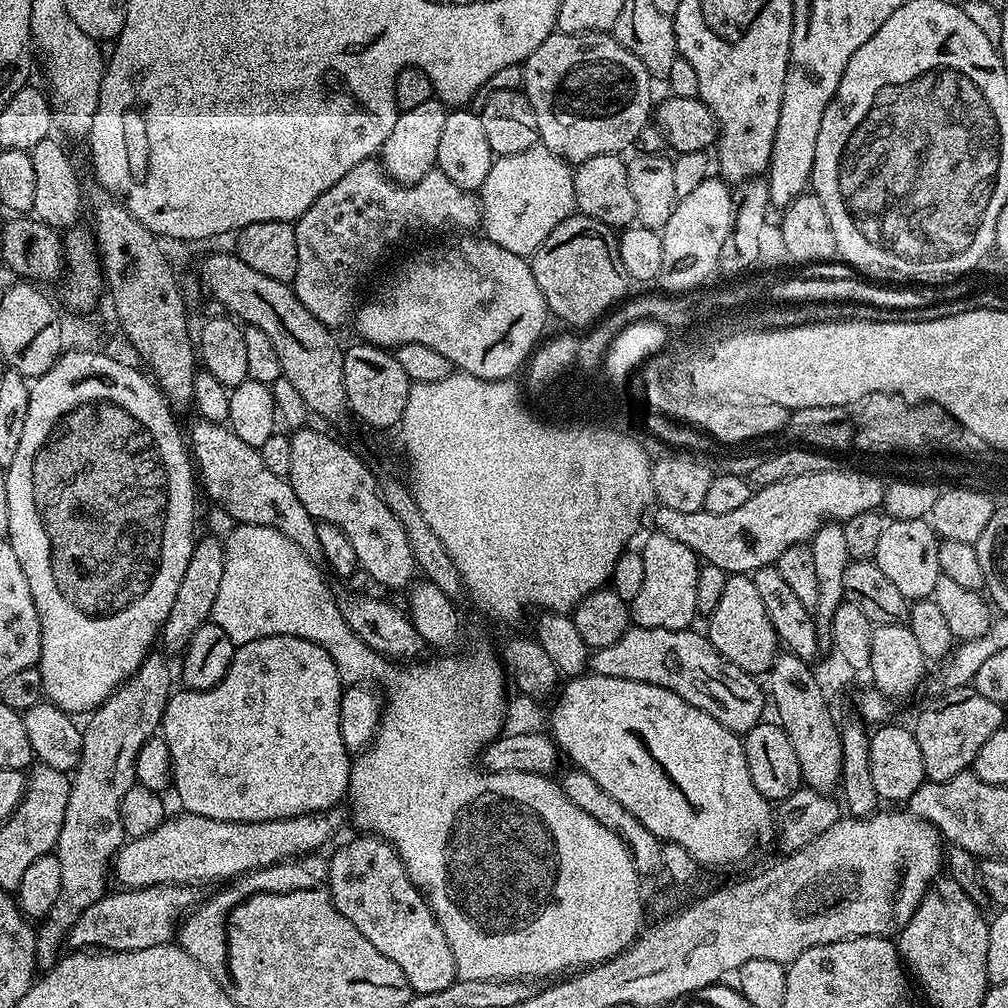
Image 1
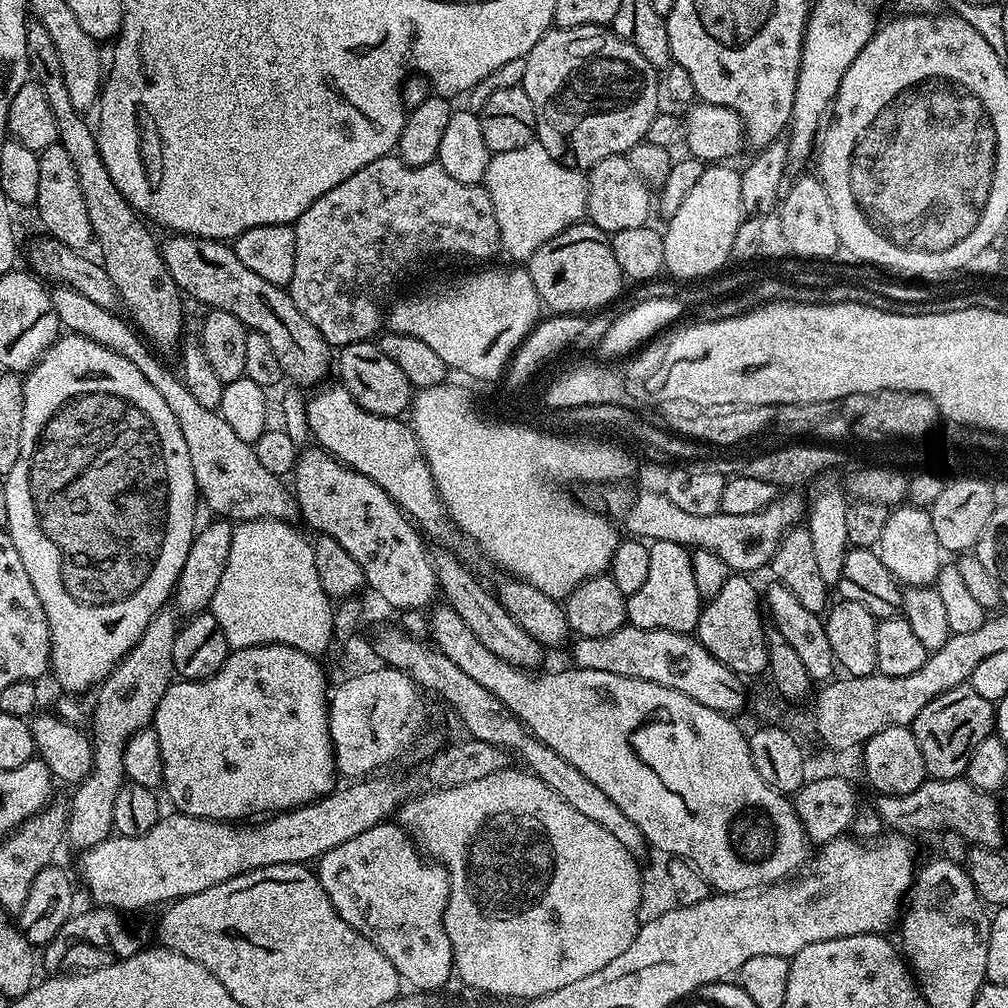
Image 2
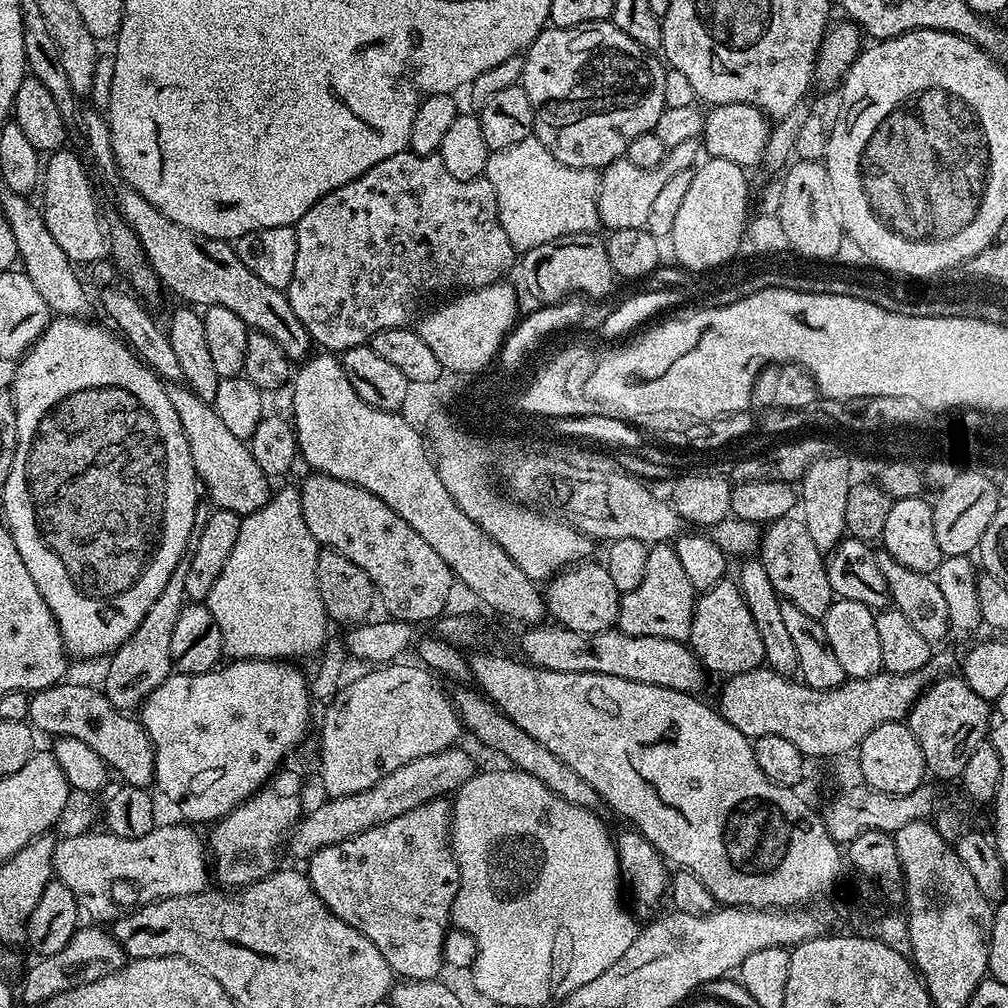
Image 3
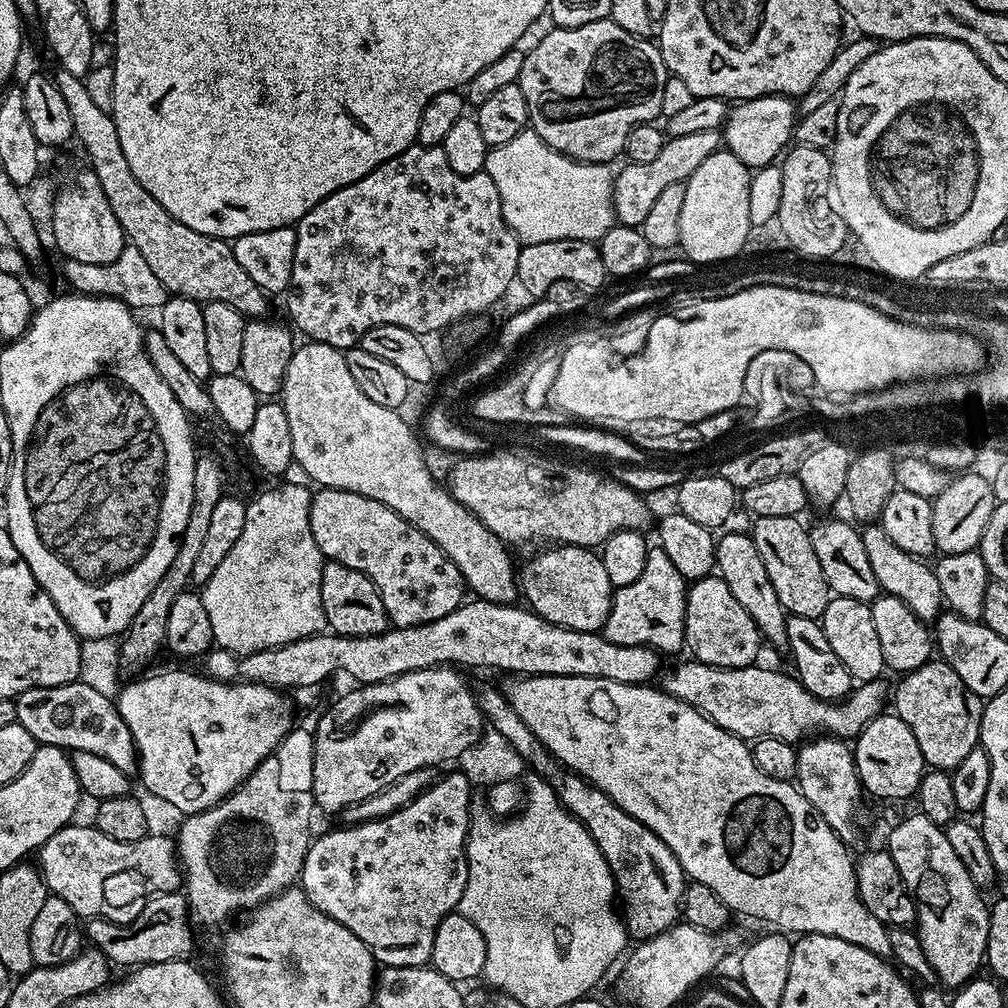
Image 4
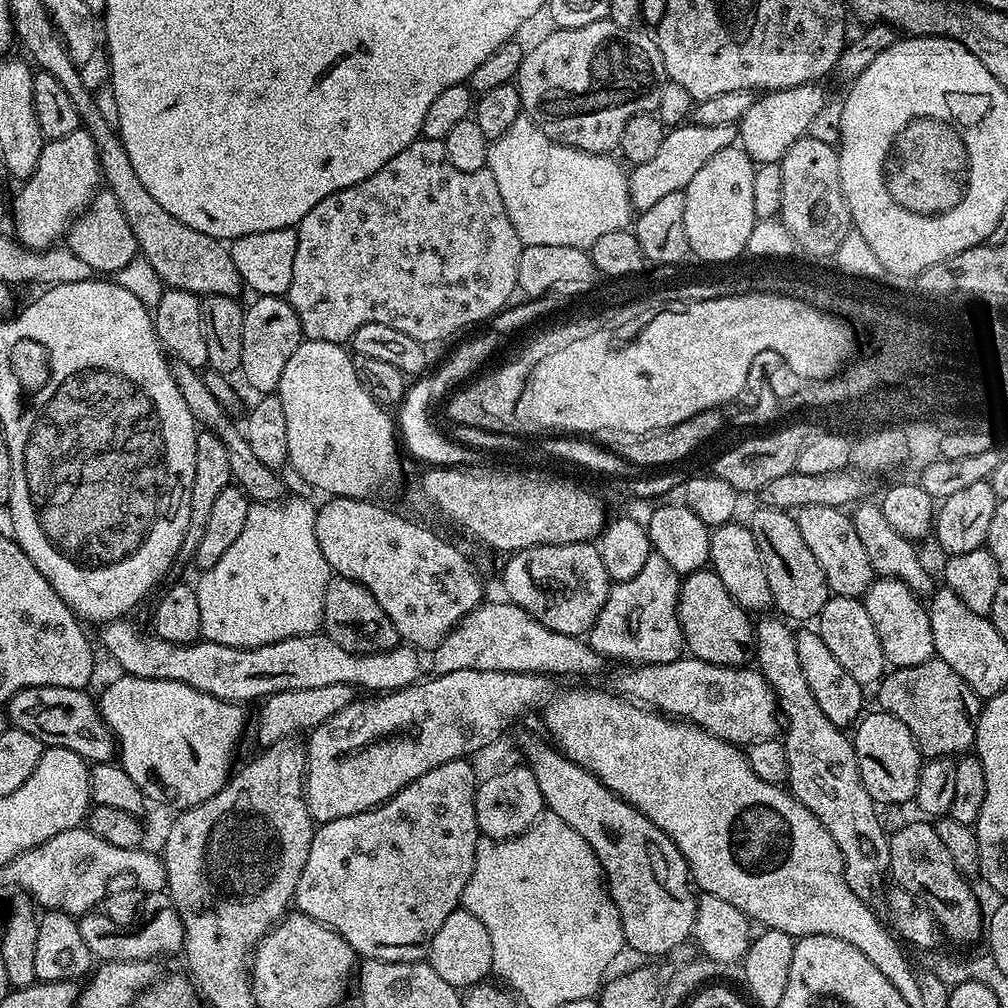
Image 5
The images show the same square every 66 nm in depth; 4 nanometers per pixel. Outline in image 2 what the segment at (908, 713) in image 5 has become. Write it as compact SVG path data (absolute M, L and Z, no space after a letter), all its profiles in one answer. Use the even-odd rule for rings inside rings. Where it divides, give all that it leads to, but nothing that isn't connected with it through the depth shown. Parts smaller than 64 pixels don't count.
M960 684L954 690L946 690L938 694L938 698L926 702L922 714L914 718L910 727L918 742L918 750L922 750L924 771L931 779L963 777L968 770L970 754L974 754L974 746L978 746L982 738L993 735L994 704L982 698L982 694L968 684Z

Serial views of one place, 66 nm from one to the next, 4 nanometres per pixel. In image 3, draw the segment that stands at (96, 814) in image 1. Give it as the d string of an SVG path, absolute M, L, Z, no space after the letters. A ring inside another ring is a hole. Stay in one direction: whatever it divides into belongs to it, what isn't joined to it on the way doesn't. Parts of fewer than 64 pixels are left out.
M187 558L174 566L174 574L170 574L166 582L166 590L154 598L154 606L146 610L146 618L138 622L138 630L122 642L115 652L111 653L107 661L108 669L104 672L102 691L106 699L119 710L139 709L144 700L154 689L166 682L166 678L173 675L174 669L170 658L170 637L174 635L174 625L178 622L178 614L182 614L186 603L186 574L190 570ZM112 660L112 661L111 661Z

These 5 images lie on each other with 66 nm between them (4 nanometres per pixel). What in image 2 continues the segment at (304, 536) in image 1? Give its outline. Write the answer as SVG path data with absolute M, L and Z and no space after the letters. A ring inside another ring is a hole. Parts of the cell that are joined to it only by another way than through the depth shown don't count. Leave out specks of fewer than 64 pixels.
M56 286L51 289L52 305L61 325L73 335L91 338L92 341L121 354L141 371L150 386L165 399L166 406L178 420L178 426L186 438L186 450L190 450L190 466L194 470L194 482L199 499L217 517L229 522L241 520L295 521L298 516L296 497L286 487L281 477L270 474L258 462L255 447L238 438L219 411L201 406L191 396L183 380L172 369L162 364L151 347L136 332L133 325L122 320L115 311L102 308L82 296L73 288Z

